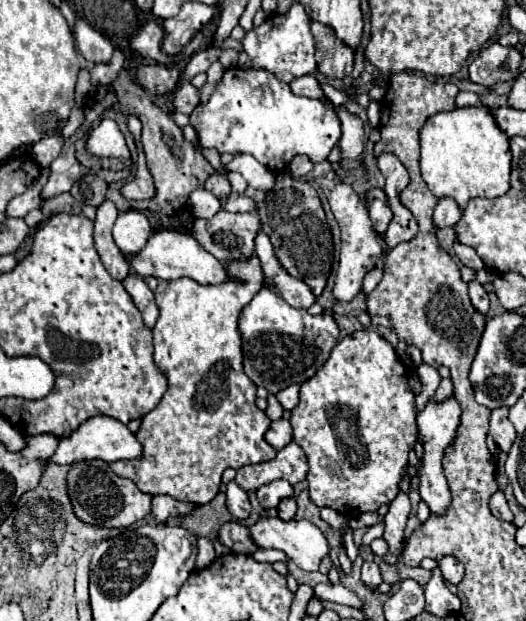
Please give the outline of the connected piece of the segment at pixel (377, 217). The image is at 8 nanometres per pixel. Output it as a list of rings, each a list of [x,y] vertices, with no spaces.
[[[374,200],[368,210],[370,210],[370,220],[376,226],[376,232],[384,234],[386,228],[388,228],[388,224],[390,224],[390,220],[392,220],[390,206],[386,202],[382,202],[382,200]]]

